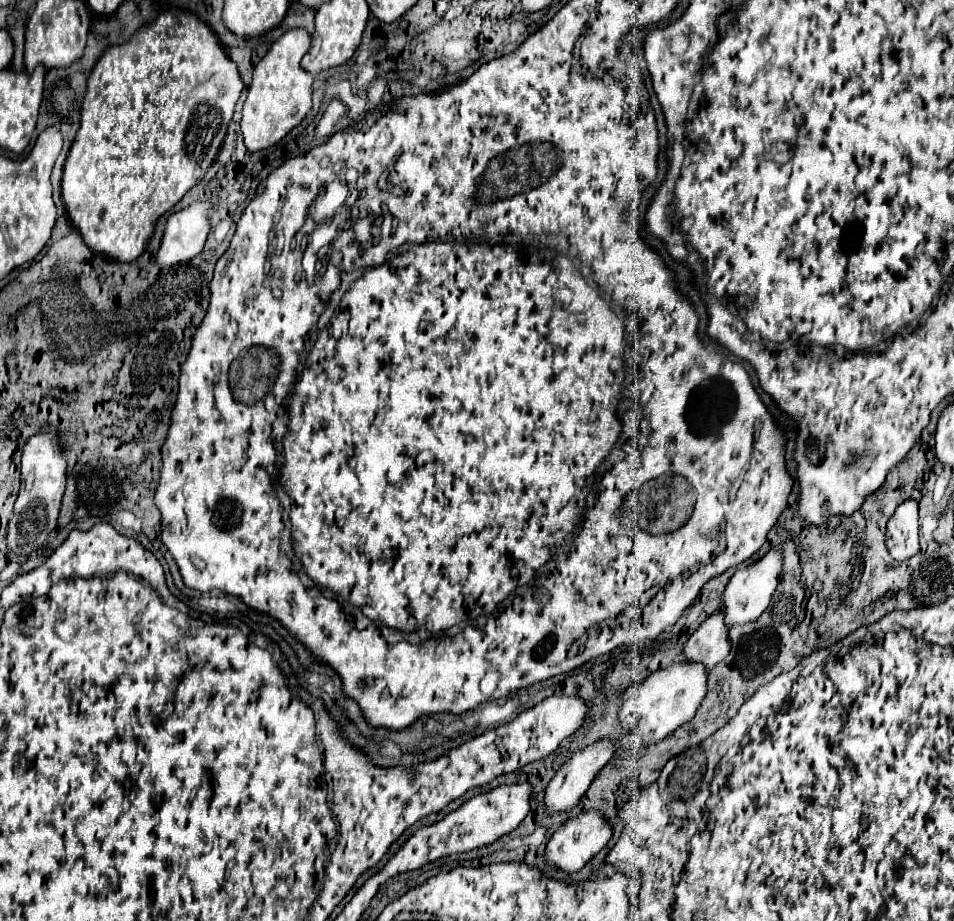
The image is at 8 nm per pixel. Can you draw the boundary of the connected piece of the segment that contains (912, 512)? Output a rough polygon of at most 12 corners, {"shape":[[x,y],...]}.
{"shape":[[904,500],[888,520],[894,560],[918,554],[918,502]]}

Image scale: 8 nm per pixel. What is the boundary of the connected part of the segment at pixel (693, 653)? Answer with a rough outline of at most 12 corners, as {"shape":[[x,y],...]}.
{"shape":[[724,610],[708,616],[682,658],[712,670],[730,652]]}

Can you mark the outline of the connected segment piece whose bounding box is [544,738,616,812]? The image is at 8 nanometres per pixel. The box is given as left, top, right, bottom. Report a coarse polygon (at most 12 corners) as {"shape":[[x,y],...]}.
{"shape":[[612,738],[574,752],[546,788],[550,812],[570,812],[612,760]]}

